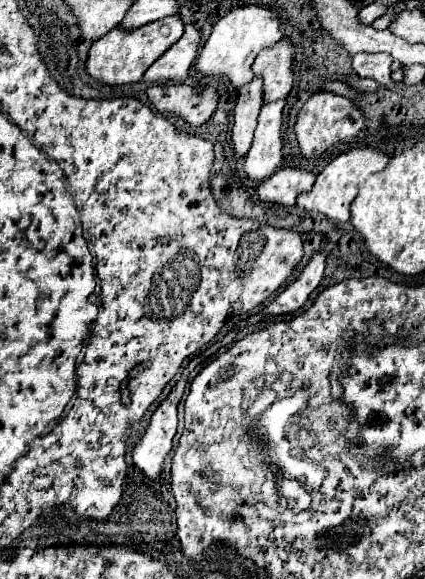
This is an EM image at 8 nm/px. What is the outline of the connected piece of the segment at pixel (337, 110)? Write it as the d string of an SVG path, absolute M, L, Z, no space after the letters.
M317 92L299 110L295 122L295 136L303 158L319 158L329 146L351 140L363 128L365 128L365 118L349 98L337 96L333 92Z

